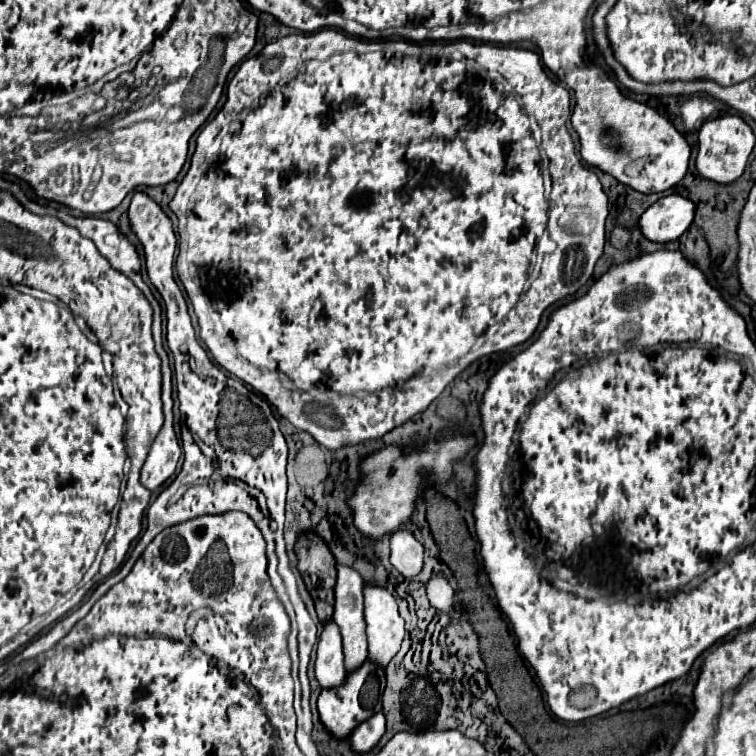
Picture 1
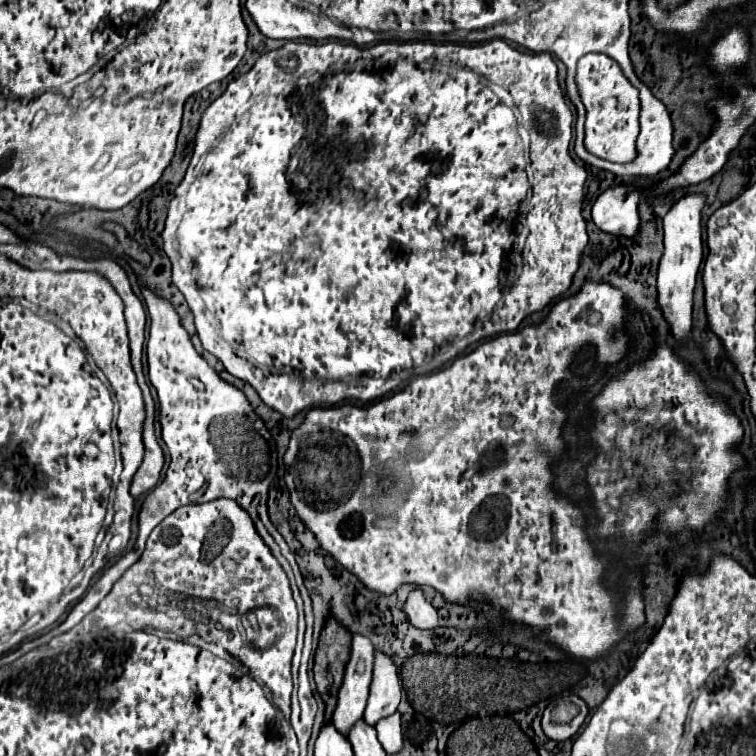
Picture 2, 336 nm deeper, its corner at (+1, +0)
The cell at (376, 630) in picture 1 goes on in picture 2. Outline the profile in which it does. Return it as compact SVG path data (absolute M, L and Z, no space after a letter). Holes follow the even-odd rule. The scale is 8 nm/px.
M375 649L371 693L369 693L369 701L367 701L363 719L369 725L375 725L379 719L393 715L401 701L401 693L403 693L403 685L399 679L397 665L393 663L393 659L389 655Z

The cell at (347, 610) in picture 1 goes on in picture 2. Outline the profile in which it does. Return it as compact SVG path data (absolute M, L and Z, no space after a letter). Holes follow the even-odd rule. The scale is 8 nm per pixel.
M353 633L351 659L345 667L343 685L339 689L337 707L333 713L333 725L347 735L349 727L363 717L363 709L369 695L373 671L373 643L361 633Z

